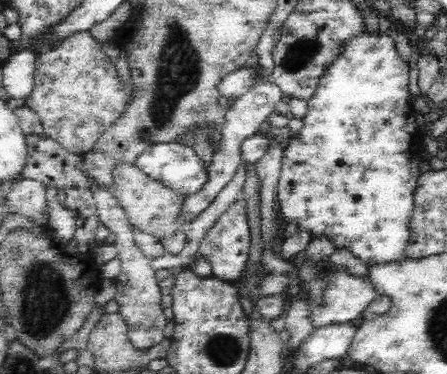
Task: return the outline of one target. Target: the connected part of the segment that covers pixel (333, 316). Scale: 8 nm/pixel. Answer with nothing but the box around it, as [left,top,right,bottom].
[303,255,377,328]

